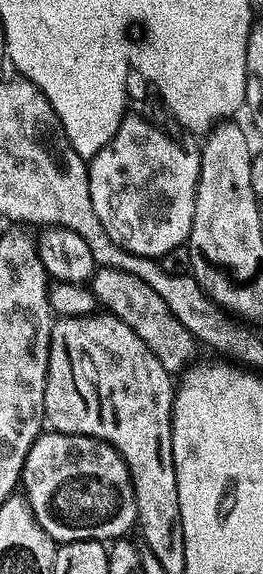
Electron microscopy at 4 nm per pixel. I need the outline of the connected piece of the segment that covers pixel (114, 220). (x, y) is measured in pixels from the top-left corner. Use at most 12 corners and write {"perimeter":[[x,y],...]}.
{"perimeter":[[126,115],[89,157],[108,238],[190,239],[202,153]]}

